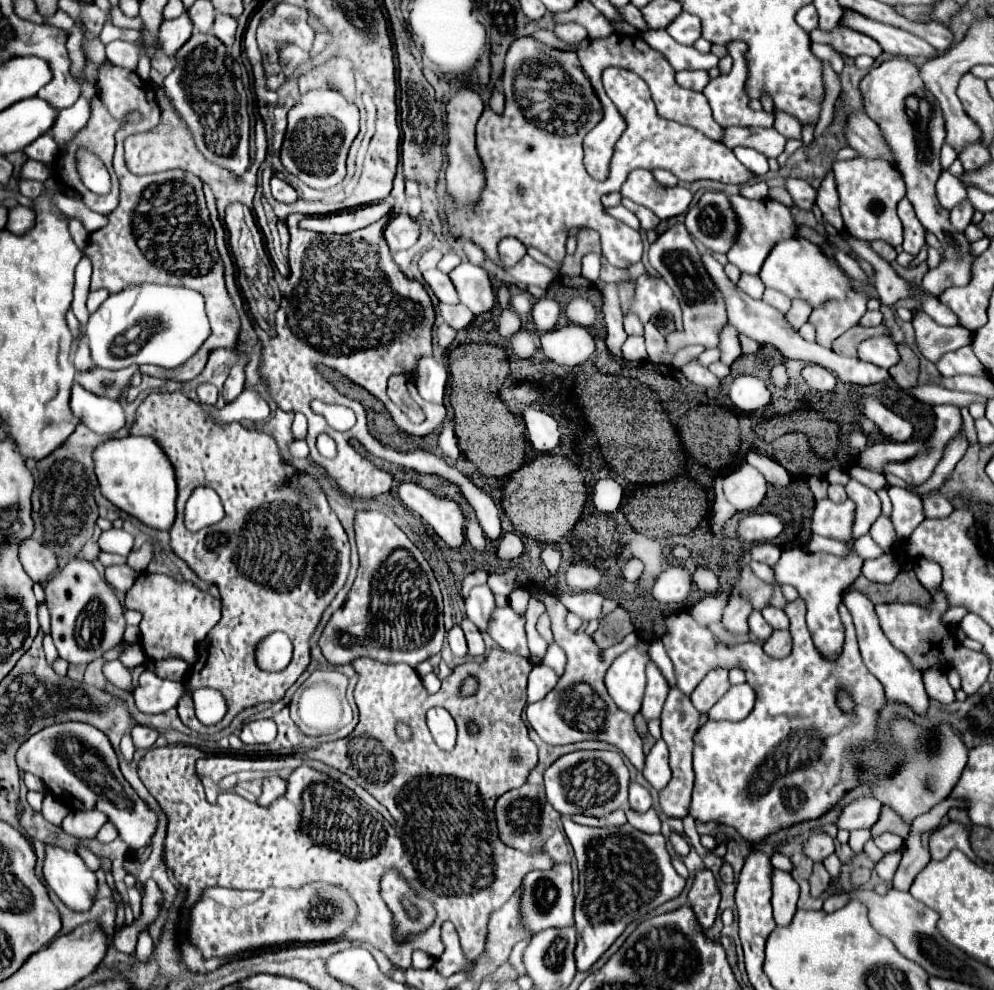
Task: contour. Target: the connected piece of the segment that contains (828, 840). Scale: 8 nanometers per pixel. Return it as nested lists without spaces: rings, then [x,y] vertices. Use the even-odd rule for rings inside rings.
[[[811,833],[803,841],[803,853],[813,861],[823,861],[827,855],[834,853],[834,840],[825,833]]]

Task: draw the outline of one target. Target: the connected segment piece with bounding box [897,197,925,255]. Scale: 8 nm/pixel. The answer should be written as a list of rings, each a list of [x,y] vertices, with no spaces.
[[[905,197],[899,205],[897,205],[901,223],[903,223],[903,233],[905,233],[905,241],[903,241],[903,249],[907,253],[917,255],[919,249],[925,245],[925,227],[921,225],[921,221],[917,219],[911,201]]]

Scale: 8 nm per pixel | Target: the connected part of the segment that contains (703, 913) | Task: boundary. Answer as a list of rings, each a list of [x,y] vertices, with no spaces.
[[[709,869],[695,873],[687,899],[689,899],[691,909],[695,911],[695,917],[697,917],[697,923],[701,925],[701,929],[703,931],[711,929],[715,923],[717,909],[719,909],[721,893],[719,893],[719,881],[715,879],[715,875]]]

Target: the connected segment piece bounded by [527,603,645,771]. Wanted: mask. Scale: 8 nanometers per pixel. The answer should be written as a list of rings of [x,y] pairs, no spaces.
[[[561,603],[549,605],[549,615],[553,621],[555,641],[567,653],[567,667],[565,673],[559,677],[557,686],[544,699],[527,705],[527,719],[531,727],[549,745],[567,745],[585,739],[605,741],[609,745],[615,745],[641,771],[645,755],[643,755],[641,739],[633,725],[633,717],[613,703],[613,699],[607,695],[603,685],[603,675],[609,669],[609,665],[615,661],[613,649],[611,647],[599,649],[595,641],[583,631],[577,633],[567,631],[565,615],[561,615]]]

